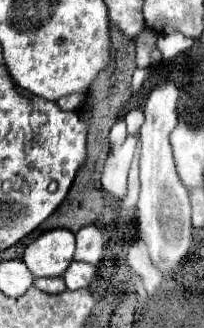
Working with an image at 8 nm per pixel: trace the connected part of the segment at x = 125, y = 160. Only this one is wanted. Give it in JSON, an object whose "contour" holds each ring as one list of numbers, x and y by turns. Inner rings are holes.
{"contour":[[123,145,117,151,113,151,113,154,109,154,104,164,101,175,103,191,117,201,123,201,127,197,127,179,132,163,132,157,129,156,131,152]]}

